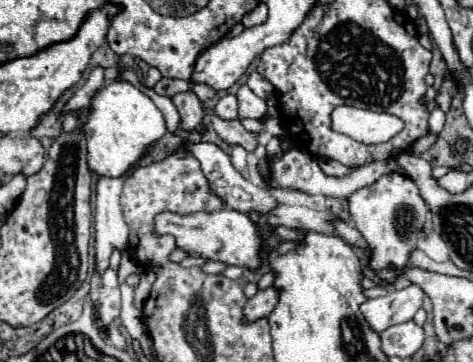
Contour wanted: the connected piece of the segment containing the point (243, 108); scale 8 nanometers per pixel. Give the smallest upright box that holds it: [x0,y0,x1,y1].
[235,85,267,119]

